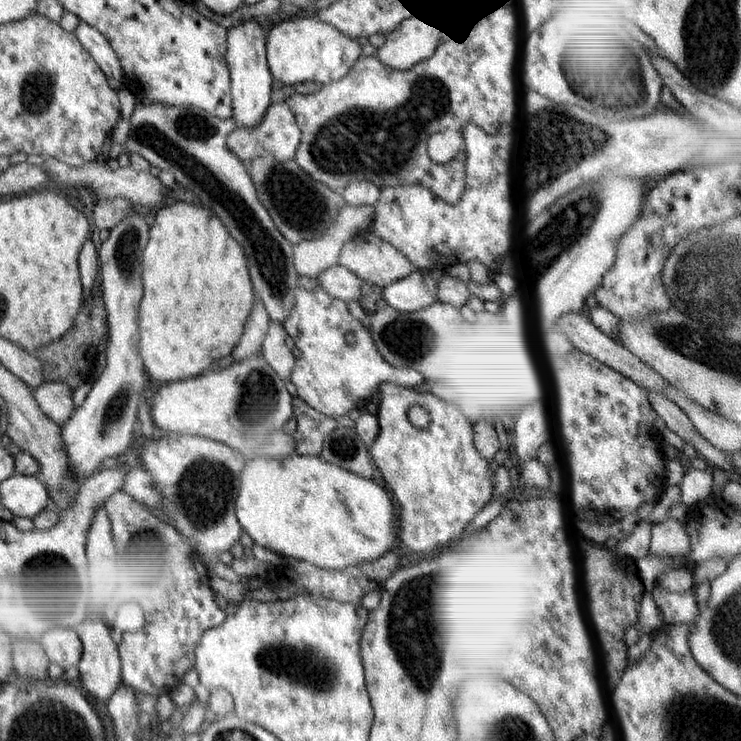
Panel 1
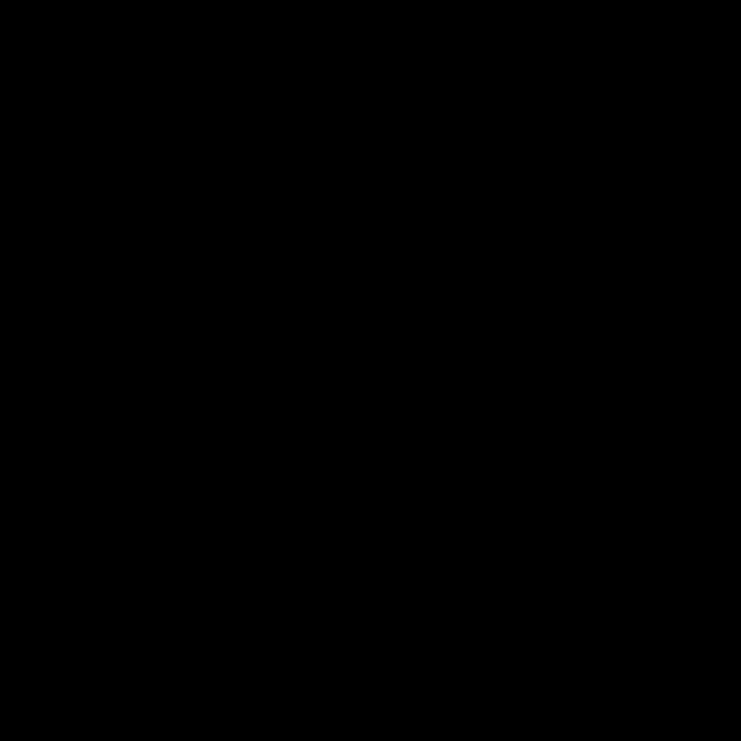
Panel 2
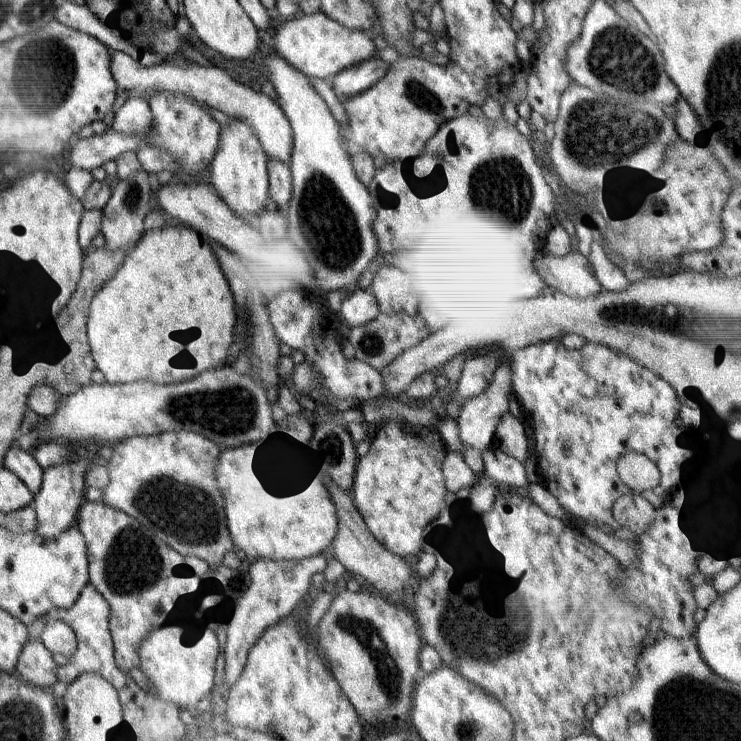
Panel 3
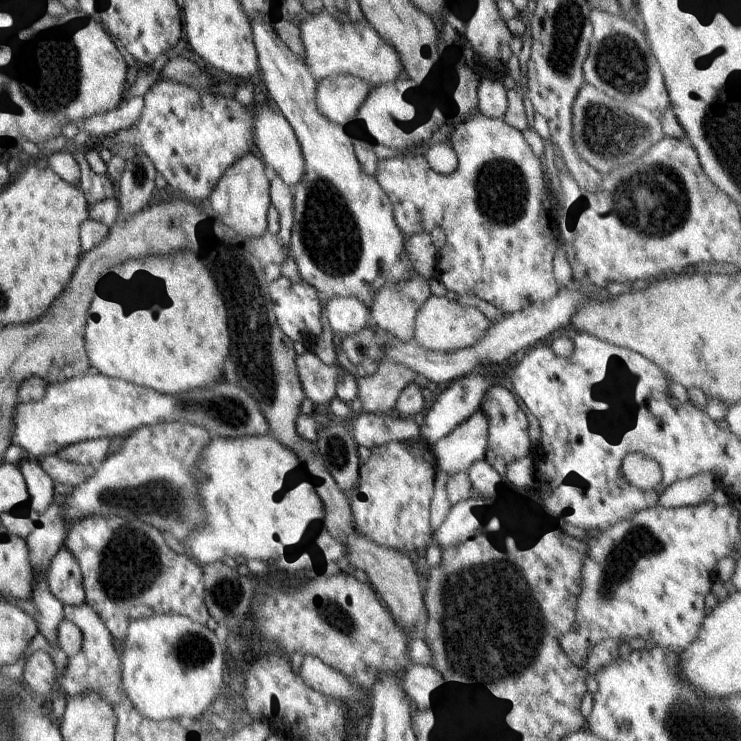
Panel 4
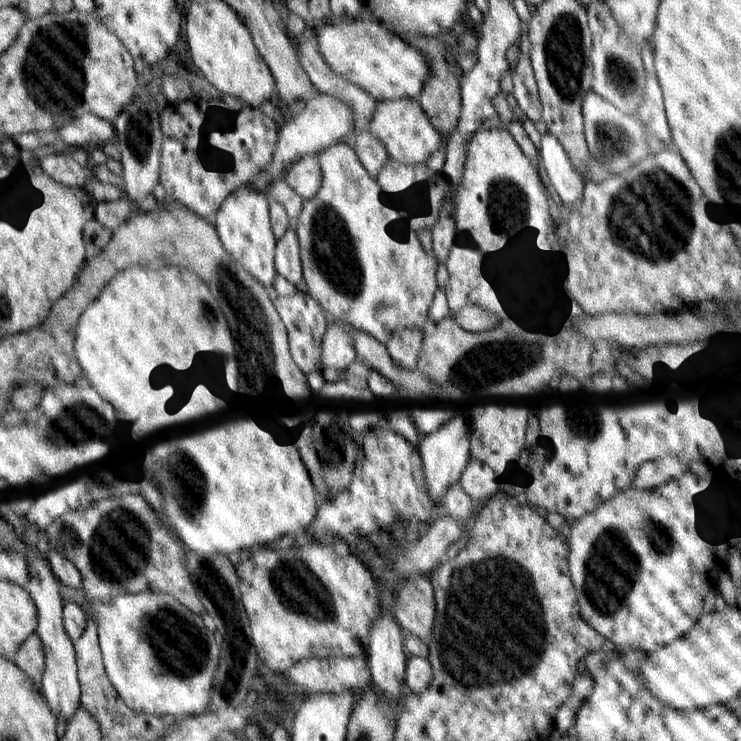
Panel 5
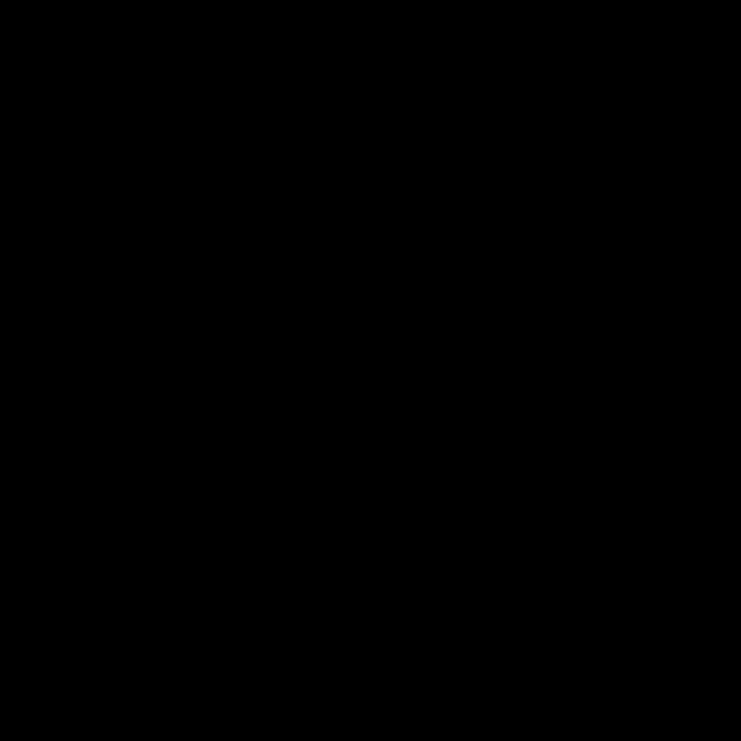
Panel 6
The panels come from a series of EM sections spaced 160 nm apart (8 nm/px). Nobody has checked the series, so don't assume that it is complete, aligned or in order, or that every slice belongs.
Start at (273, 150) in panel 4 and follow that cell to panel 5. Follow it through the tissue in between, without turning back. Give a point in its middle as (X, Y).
(305, 178)

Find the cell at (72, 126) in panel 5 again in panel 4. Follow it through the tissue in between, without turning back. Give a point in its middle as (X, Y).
(127, 115)

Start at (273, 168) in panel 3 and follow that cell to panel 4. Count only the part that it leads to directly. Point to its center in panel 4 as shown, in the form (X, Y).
(280, 195)

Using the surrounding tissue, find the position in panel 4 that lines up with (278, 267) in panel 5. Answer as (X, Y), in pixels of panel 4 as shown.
(275, 250)

